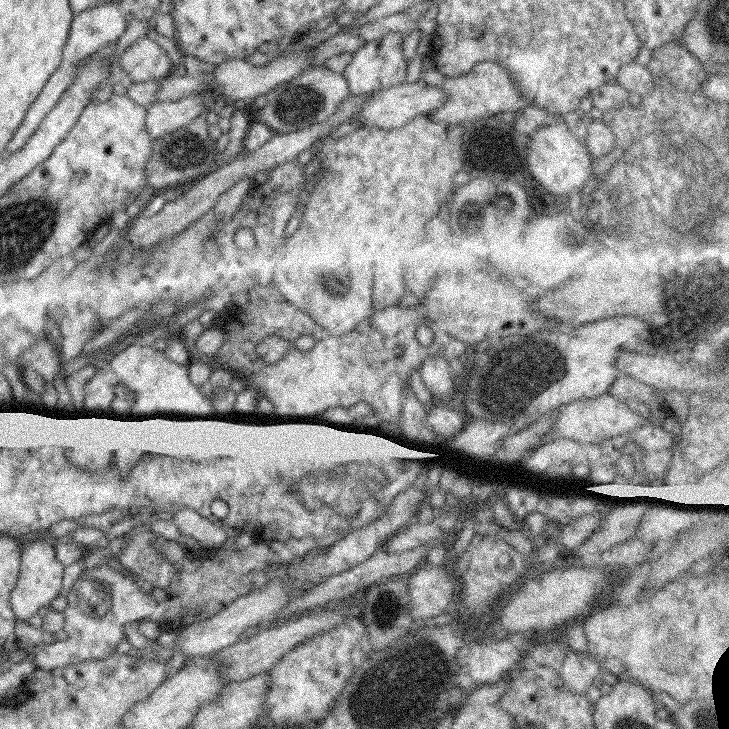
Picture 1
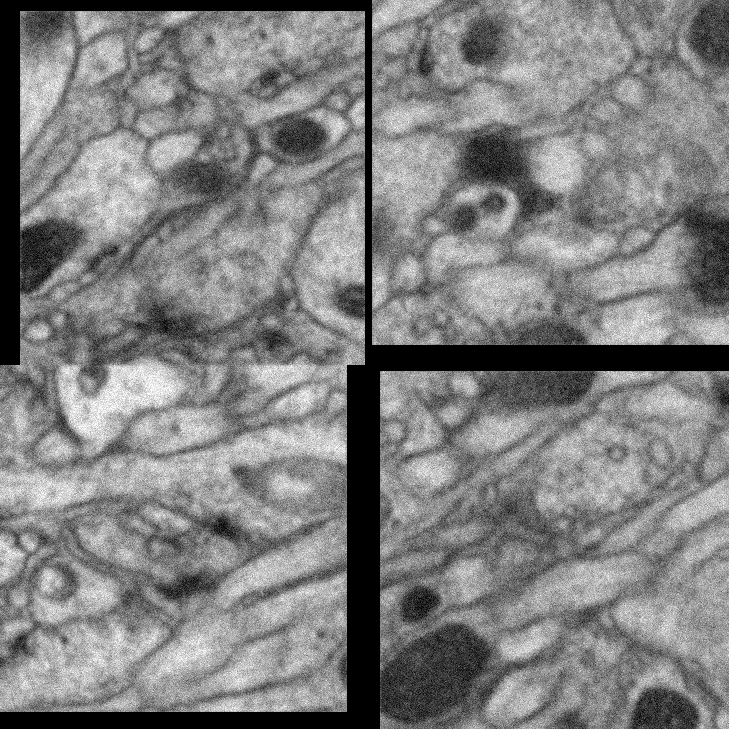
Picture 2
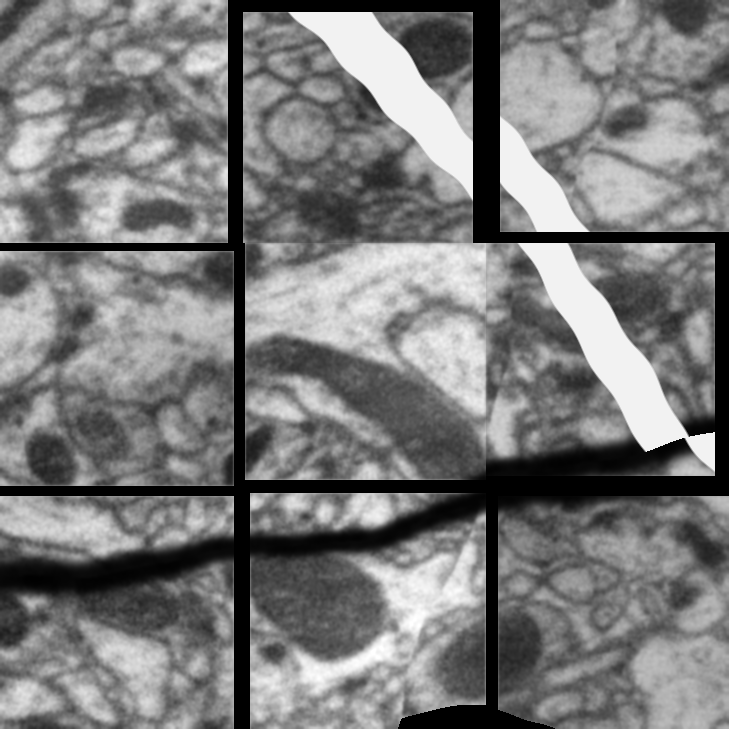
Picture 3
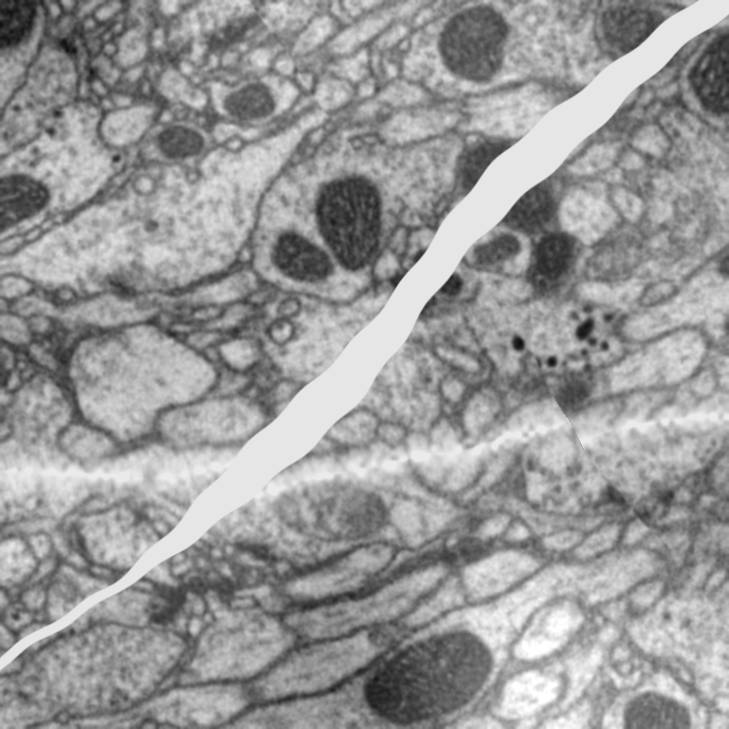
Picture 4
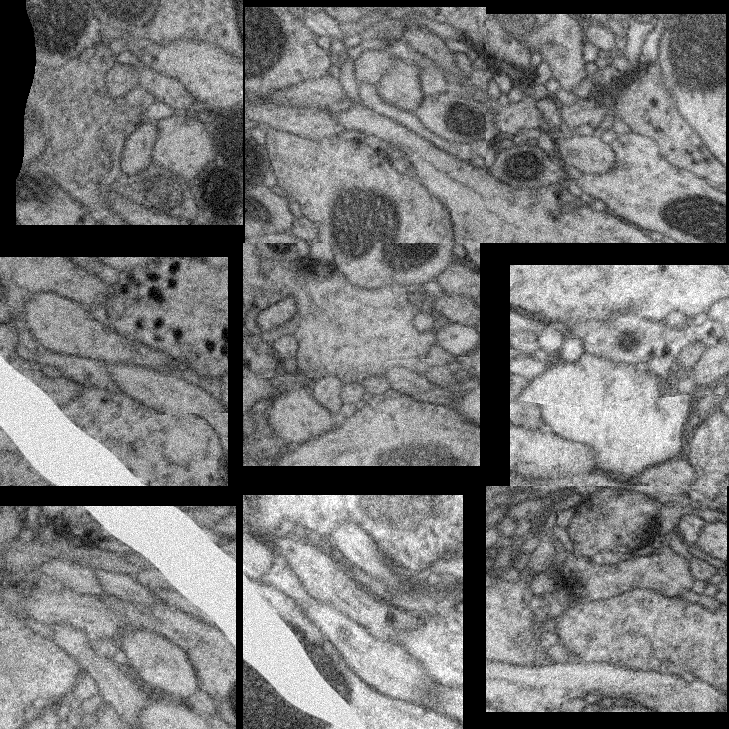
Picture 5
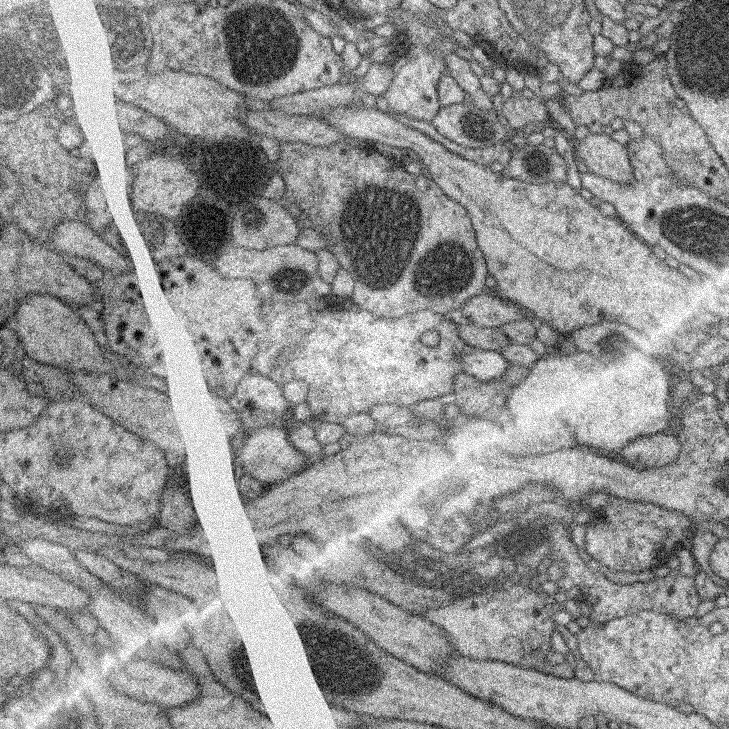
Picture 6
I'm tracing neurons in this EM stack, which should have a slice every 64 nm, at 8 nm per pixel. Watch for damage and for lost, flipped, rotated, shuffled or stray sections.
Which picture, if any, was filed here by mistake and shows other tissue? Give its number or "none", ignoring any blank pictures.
3

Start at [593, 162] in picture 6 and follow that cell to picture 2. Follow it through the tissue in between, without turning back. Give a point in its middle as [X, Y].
[171, 150]

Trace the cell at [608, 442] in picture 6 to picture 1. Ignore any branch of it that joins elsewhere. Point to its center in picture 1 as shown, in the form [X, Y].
[162, 403]

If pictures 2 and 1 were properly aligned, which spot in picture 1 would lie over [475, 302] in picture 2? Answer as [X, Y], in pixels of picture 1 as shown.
[459, 318]

